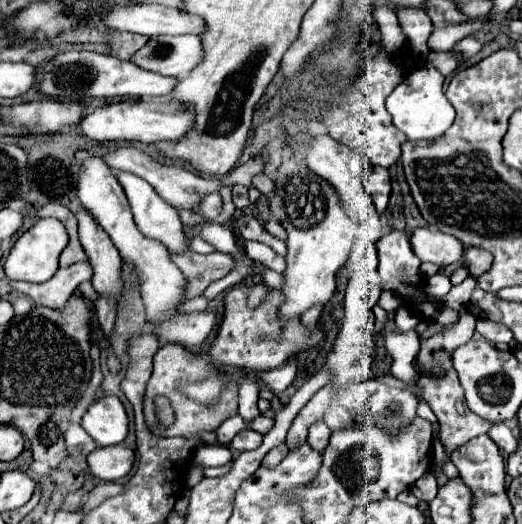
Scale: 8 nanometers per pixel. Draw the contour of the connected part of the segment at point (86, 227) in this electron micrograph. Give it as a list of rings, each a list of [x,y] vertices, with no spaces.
[[[85,207],[79,209],[77,213],[79,219],[79,241],[85,249],[85,253],[89,255],[89,263],[93,267],[93,287],[99,295],[113,295],[113,299],[119,303],[123,297],[123,283],[121,283],[121,255],[117,251],[117,247],[113,247],[113,241],[109,239],[109,235],[105,235],[105,231],[101,231],[101,225],[89,215],[89,211],[85,211]]]

